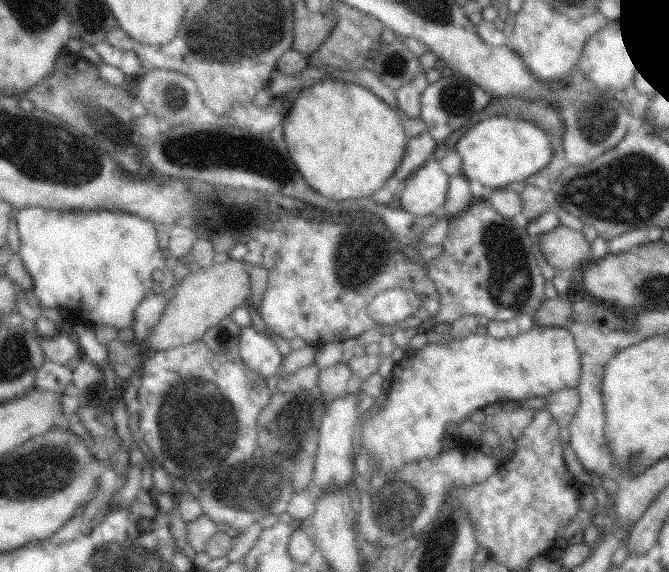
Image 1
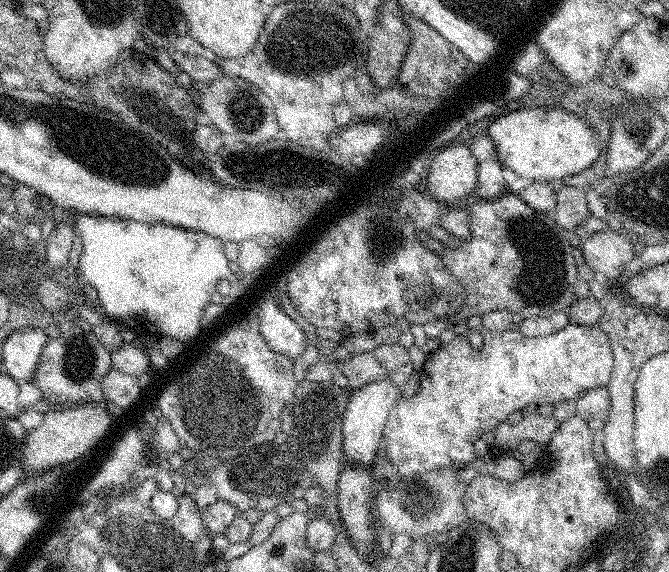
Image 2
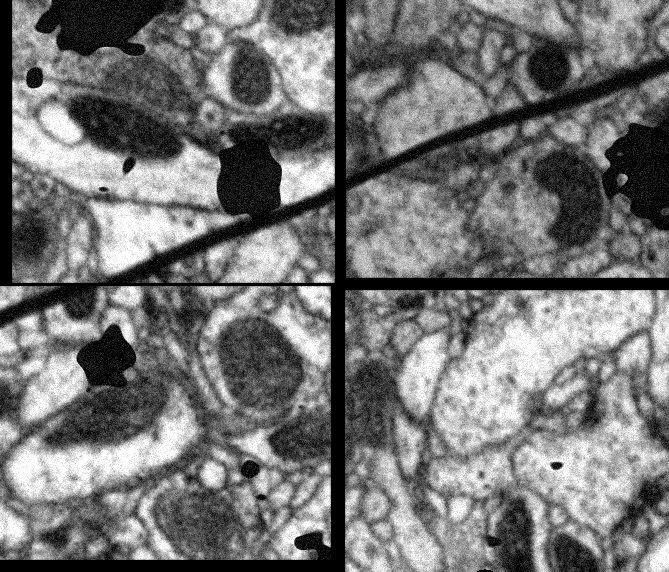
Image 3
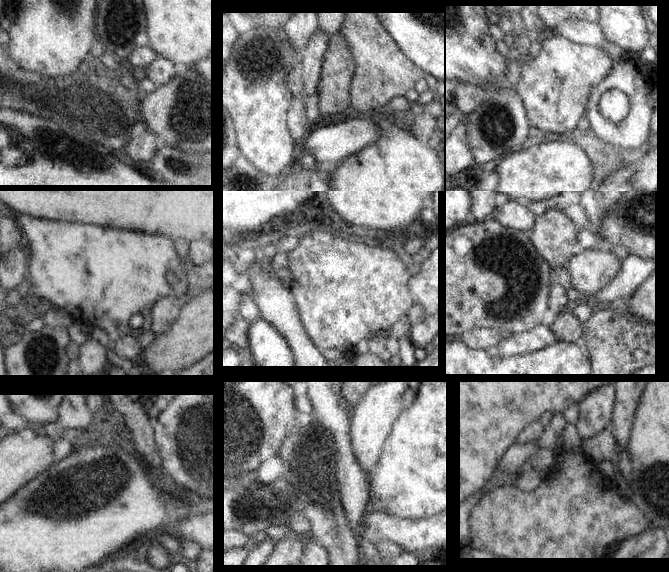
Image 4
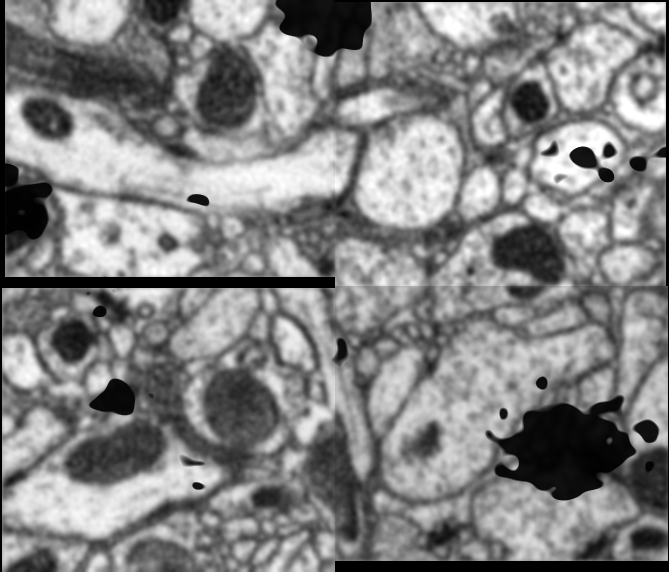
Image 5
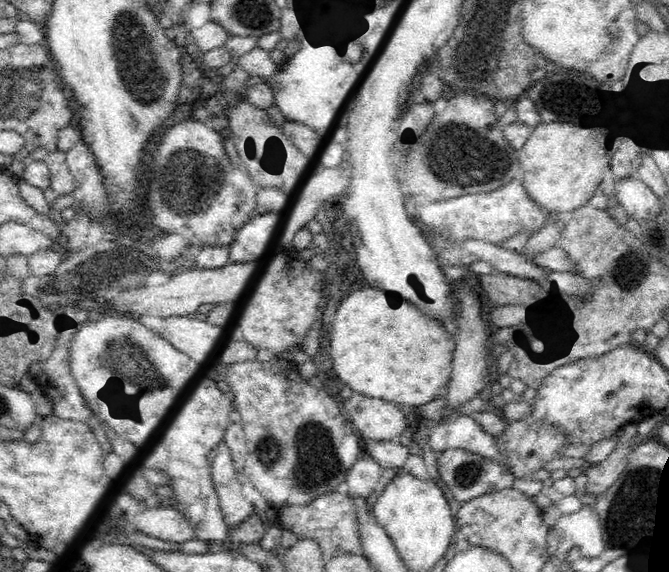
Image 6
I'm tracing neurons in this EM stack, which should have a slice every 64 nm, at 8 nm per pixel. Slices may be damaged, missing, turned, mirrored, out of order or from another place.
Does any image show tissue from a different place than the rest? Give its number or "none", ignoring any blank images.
none

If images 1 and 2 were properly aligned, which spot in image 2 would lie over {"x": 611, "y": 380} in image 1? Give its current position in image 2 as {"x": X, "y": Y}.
{"x": 645, "y": 387}

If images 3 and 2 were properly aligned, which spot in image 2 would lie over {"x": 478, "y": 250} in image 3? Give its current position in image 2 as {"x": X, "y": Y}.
{"x": 433, "y": 295}

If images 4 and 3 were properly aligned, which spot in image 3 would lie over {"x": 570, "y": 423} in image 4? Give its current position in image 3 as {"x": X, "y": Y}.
{"x": 608, "y": 365}

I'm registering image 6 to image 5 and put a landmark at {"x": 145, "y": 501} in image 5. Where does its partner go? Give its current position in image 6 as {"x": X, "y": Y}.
{"x": 87, "y": 80}

